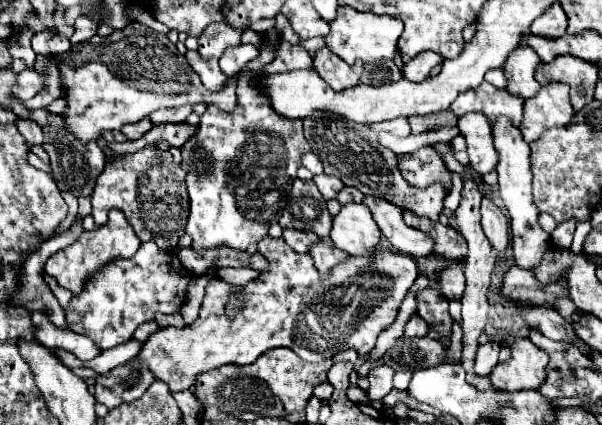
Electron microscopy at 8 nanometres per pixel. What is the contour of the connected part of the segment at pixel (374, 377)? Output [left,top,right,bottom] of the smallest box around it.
[367,363,395,401]

